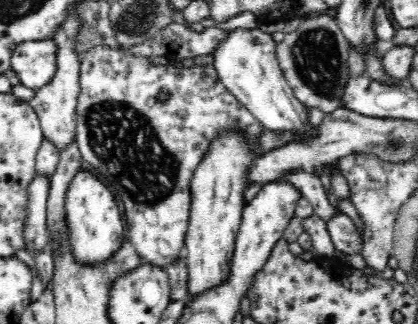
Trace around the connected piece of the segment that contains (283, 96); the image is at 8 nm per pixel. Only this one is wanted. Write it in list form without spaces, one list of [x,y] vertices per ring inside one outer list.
[[[237,29],[231,32],[229,39],[224,42],[214,53],[214,66],[219,74],[223,84],[227,86],[239,98],[254,118],[262,125],[263,128],[272,129],[278,132],[290,133],[294,141],[298,143],[311,143],[315,141],[319,133],[318,125],[311,124],[310,107],[299,100],[295,95],[294,89],[288,84],[277,59],[278,43],[273,37],[273,33],[256,29]]]

